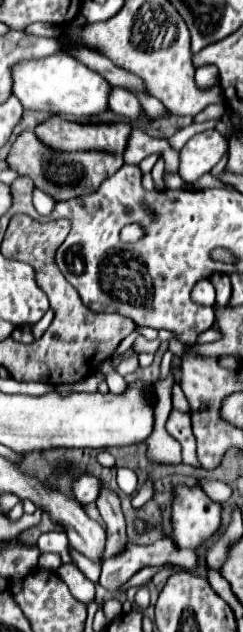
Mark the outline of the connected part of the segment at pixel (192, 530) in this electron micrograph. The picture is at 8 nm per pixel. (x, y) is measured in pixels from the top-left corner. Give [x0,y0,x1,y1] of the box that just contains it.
[172,487,220,549]

